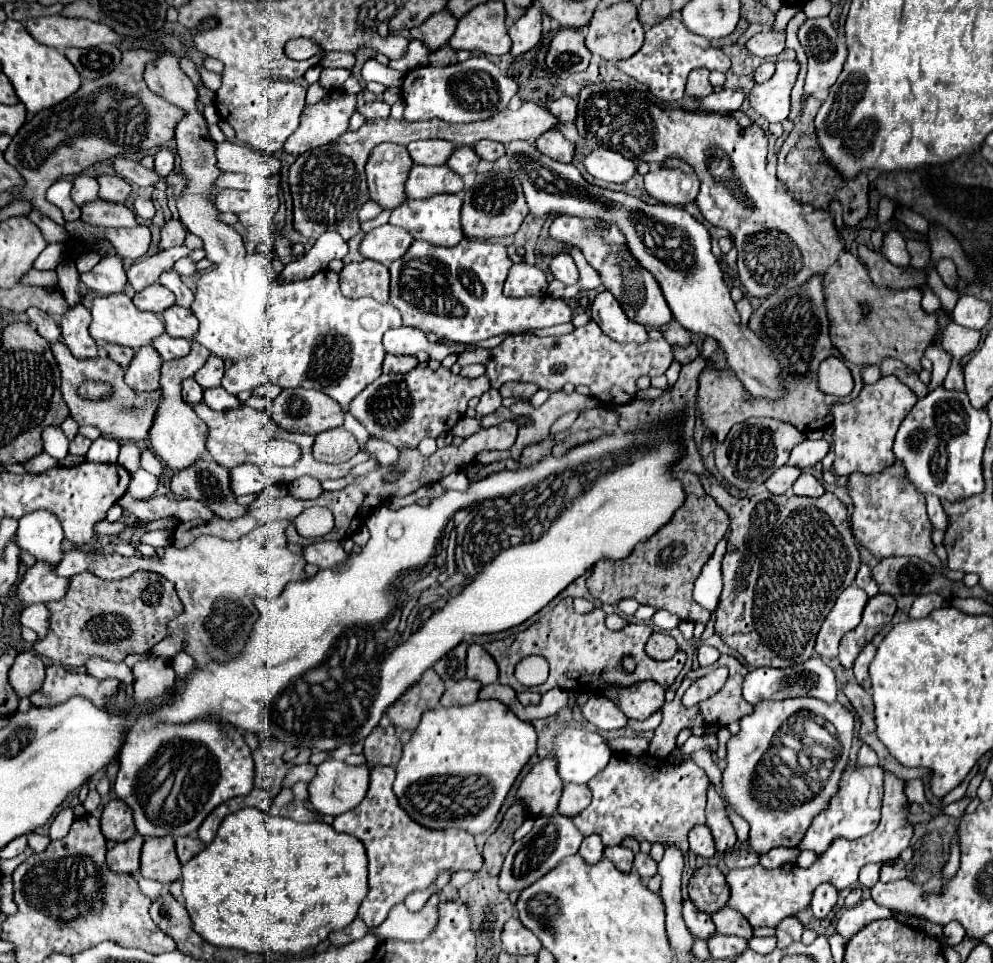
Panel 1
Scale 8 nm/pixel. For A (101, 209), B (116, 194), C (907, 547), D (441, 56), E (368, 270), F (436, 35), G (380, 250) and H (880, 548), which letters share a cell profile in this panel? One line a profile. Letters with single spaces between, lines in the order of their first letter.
A
B
C H
D
E
F
G

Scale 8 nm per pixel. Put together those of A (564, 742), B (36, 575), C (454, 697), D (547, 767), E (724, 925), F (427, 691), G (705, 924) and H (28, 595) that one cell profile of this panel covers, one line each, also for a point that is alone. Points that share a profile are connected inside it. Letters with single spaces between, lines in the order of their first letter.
A
B H
C
D
E
F
G

